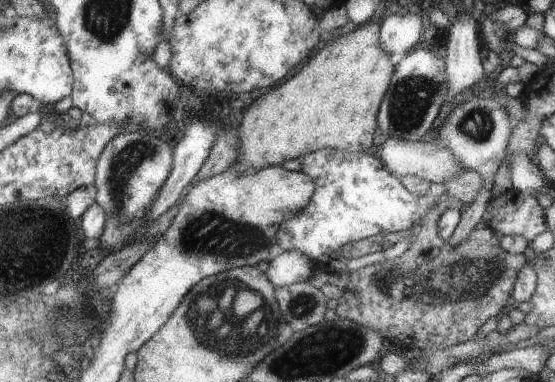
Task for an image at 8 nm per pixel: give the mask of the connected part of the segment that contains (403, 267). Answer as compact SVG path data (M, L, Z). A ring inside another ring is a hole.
M447 192L436 198L435 205L425 214L420 224L406 232L406 238L413 239L411 247L398 258L388 259L374 265L352 271L349 281L338 300L336 314L379 332L383 338L404 342L406 346L418 349L438 347L445 349L472 340L472 334L488 322L492 316L500 316L512 304L512 291L519 272L528 262L529 254L512 254L501 245L500 236L492 227L481 225L462 244L457 247L439 236L439 219L450 206L460 206L456 197Z

